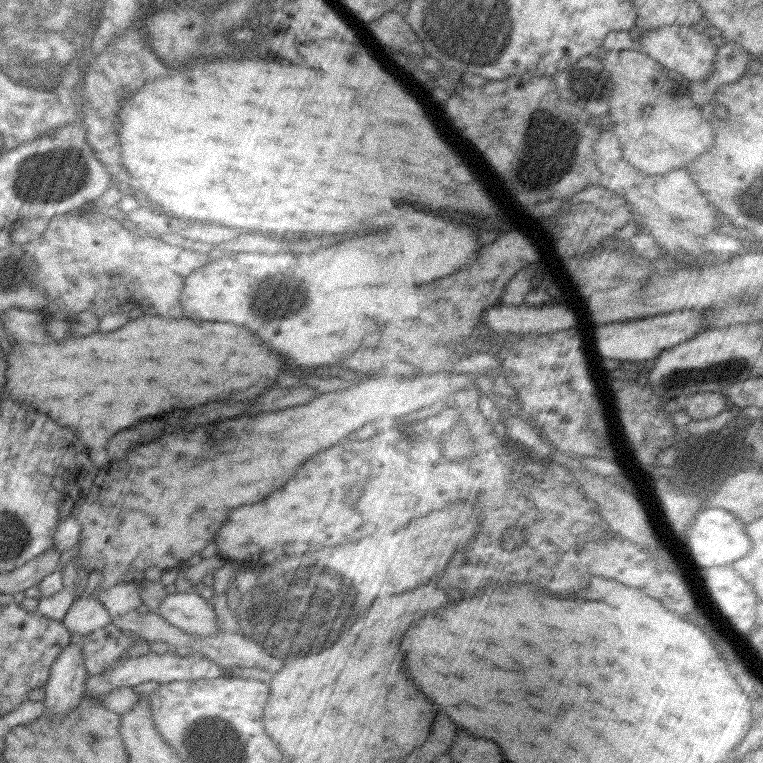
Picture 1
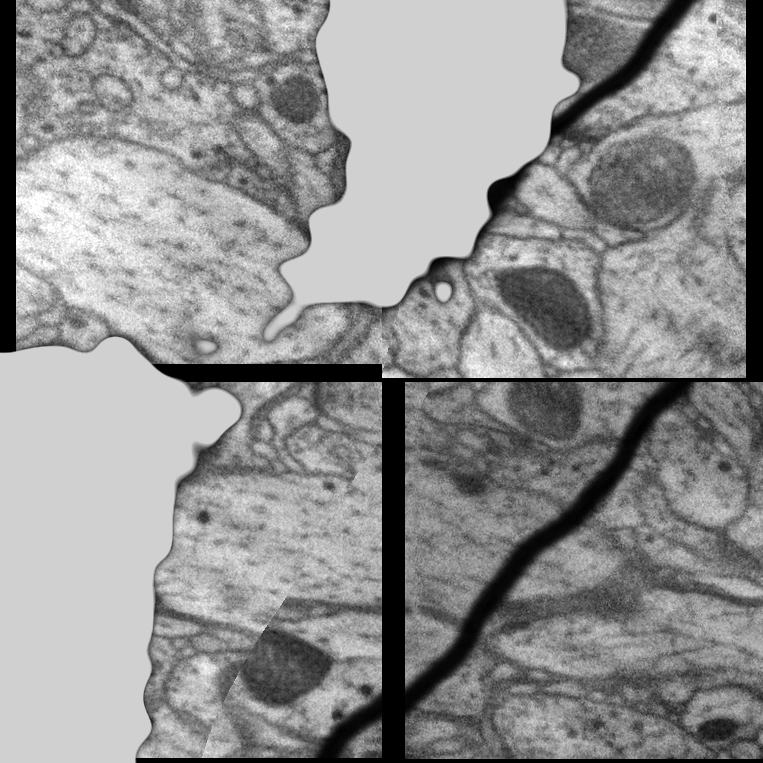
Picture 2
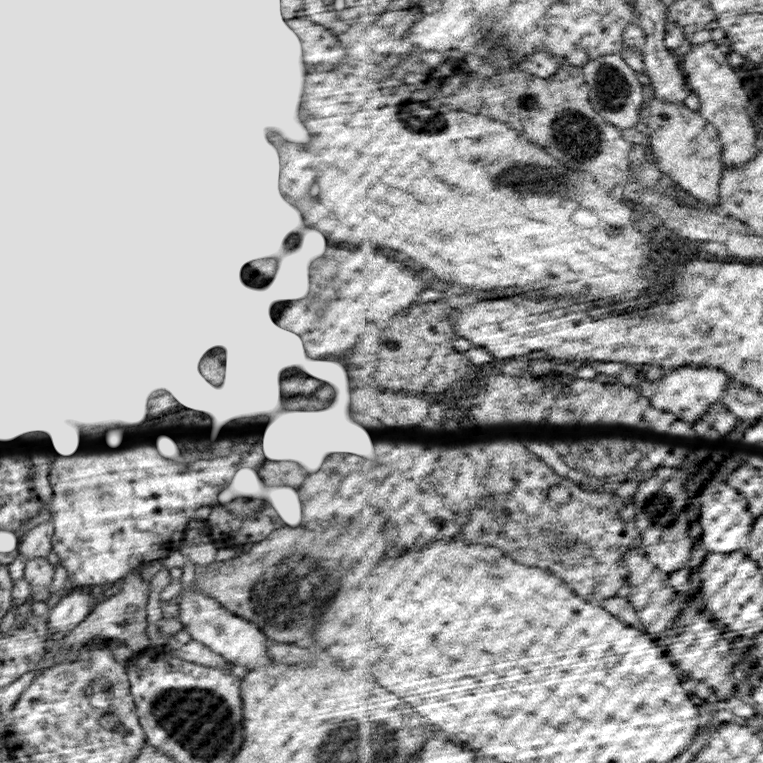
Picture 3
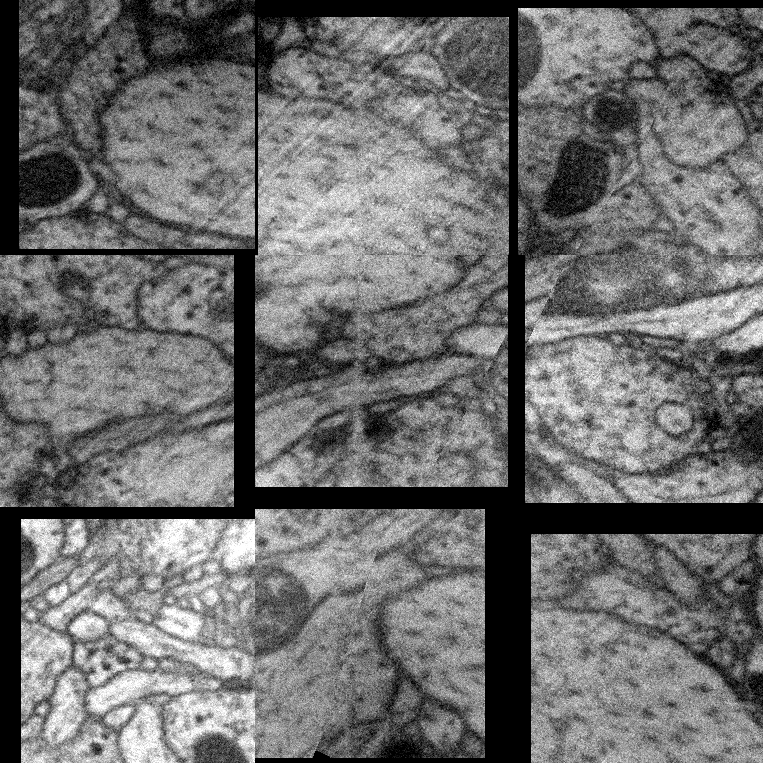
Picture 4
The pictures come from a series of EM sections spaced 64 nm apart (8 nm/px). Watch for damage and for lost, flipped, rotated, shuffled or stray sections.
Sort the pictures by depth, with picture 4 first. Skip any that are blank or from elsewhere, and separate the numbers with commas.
4, 1, 2, 3

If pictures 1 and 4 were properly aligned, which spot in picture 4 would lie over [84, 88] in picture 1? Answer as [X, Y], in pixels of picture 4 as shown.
[78, 91]

